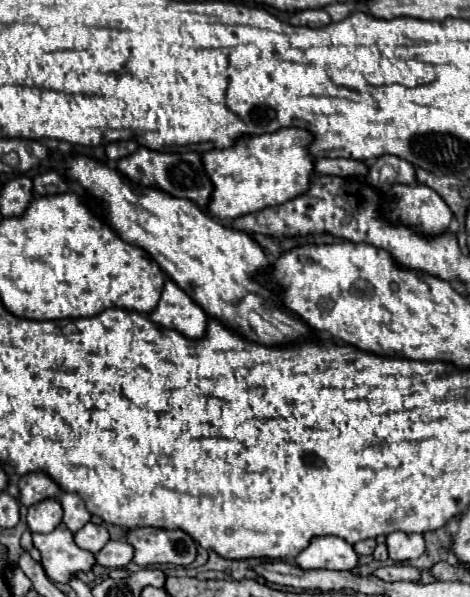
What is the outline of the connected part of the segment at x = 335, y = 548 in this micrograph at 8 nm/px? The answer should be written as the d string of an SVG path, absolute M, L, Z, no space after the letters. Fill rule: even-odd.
M312 537L308 549L298 553L296 565L300 569L350 571L358 565L358 555L354 547L340 541L340 537Z

